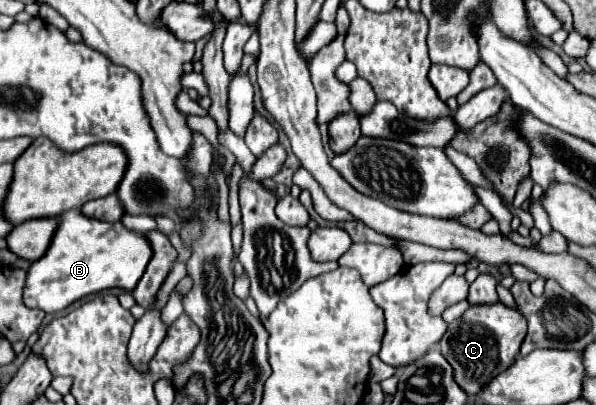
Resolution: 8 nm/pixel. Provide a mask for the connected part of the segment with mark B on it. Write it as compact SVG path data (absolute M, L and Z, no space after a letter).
M68 210L60 216L60 226L48 252L32 262L24 288L24 304L56 314L82 296L122 288L132 292L152 258L150 242L144 234L128 230L122 222L100 222L84 216L80 210Z

